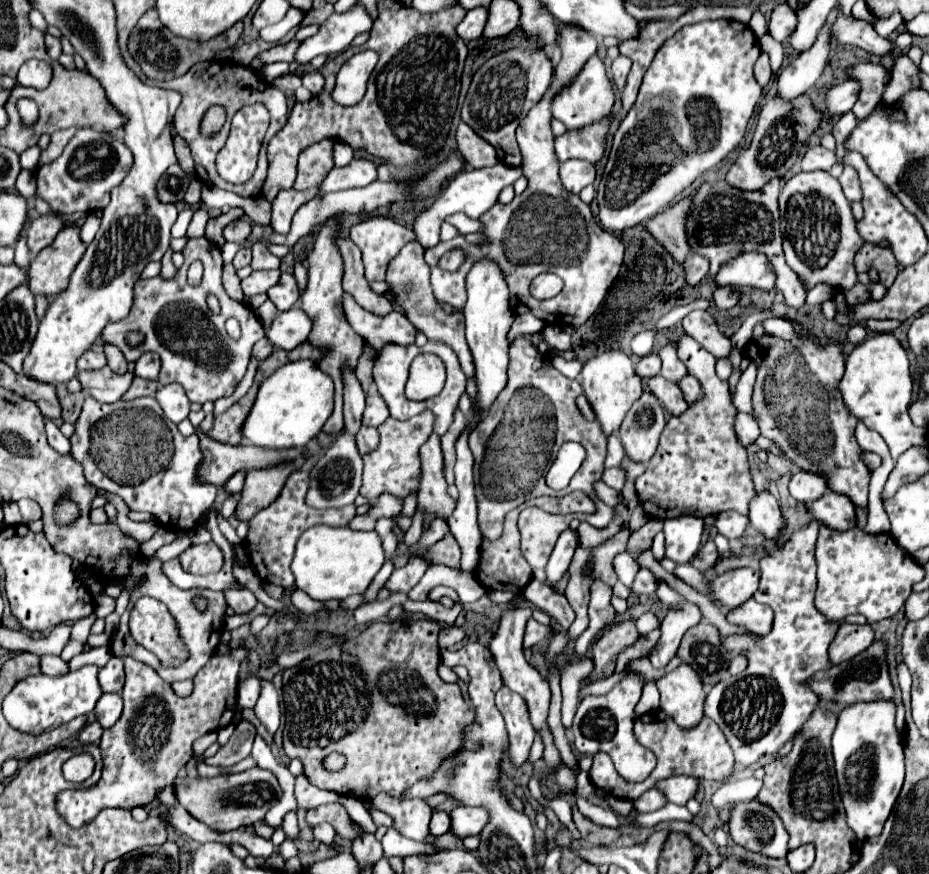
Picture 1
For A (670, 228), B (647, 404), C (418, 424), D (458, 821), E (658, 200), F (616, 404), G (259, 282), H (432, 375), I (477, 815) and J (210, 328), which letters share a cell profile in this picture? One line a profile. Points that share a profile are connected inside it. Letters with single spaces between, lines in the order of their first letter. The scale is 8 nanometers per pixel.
A
B
C
D I
E
F
G
H
J

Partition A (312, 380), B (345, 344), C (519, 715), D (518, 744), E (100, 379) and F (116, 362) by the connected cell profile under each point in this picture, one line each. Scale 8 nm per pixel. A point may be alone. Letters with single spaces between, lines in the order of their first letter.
A
B
C D
E
F

